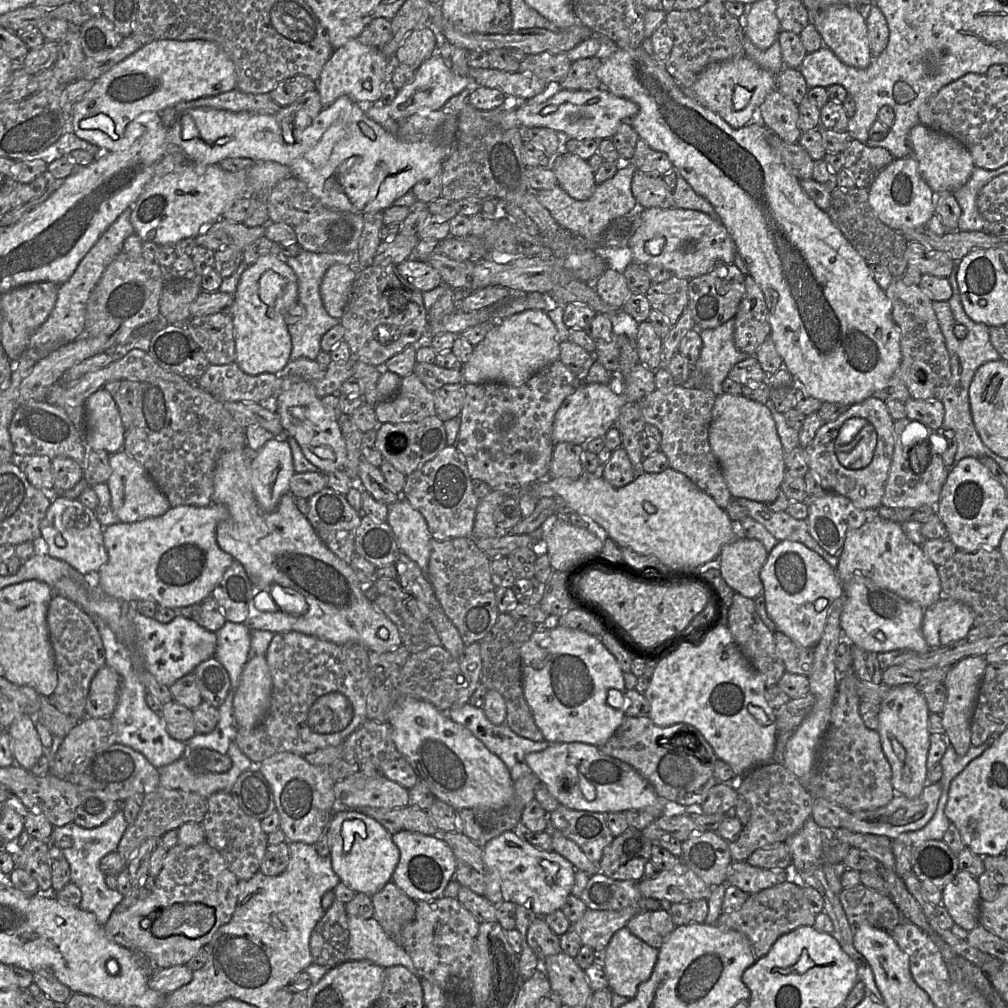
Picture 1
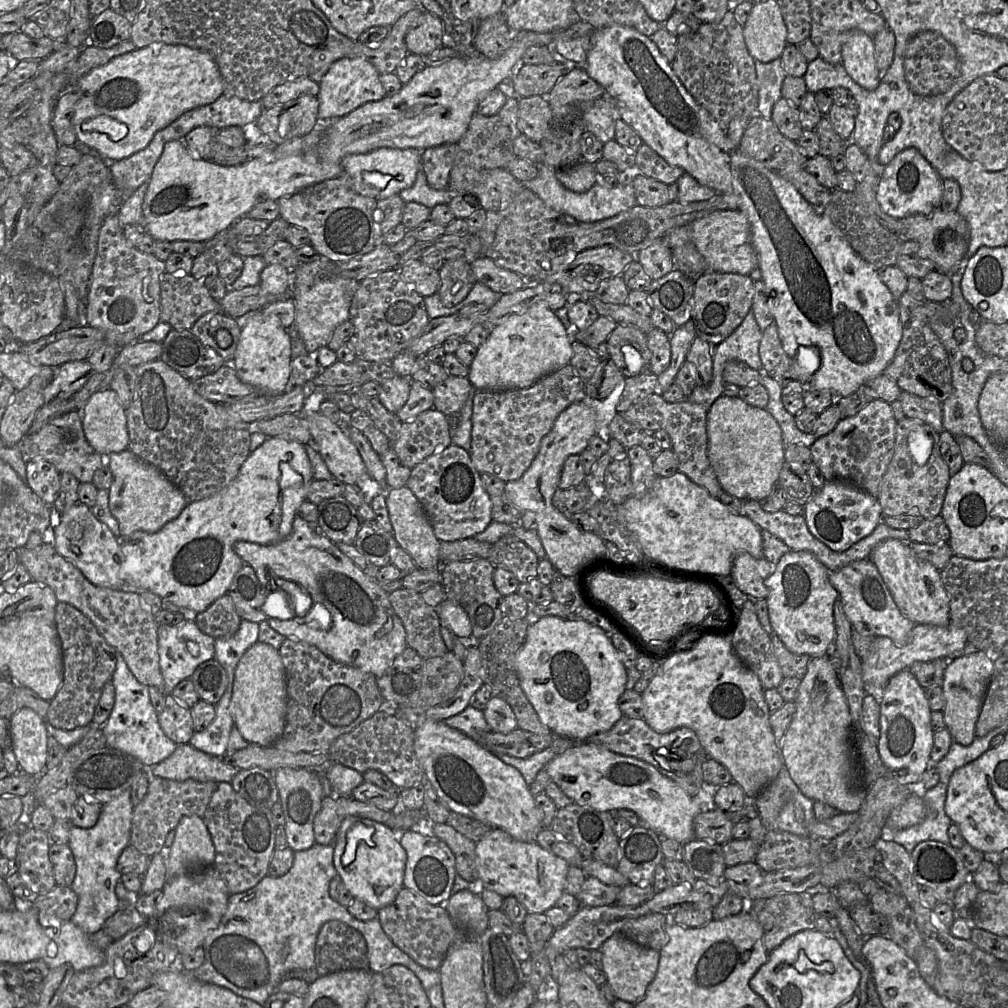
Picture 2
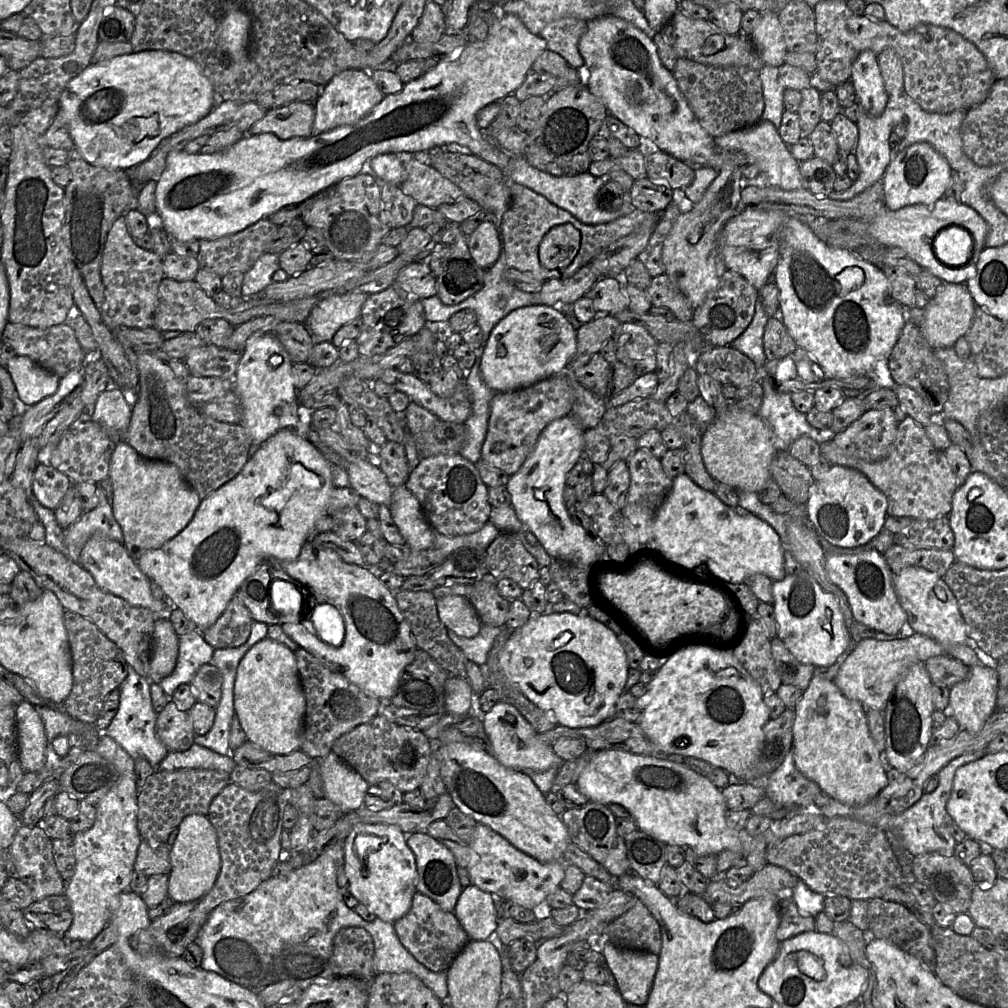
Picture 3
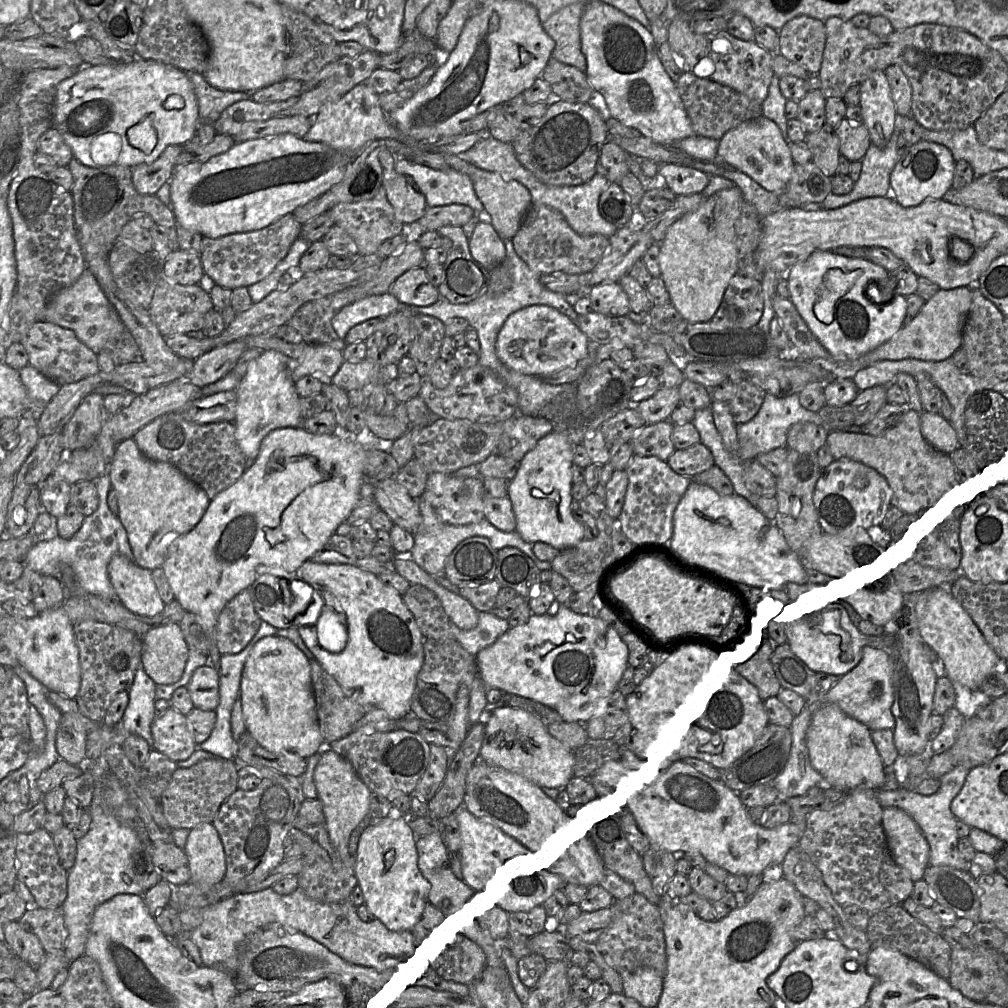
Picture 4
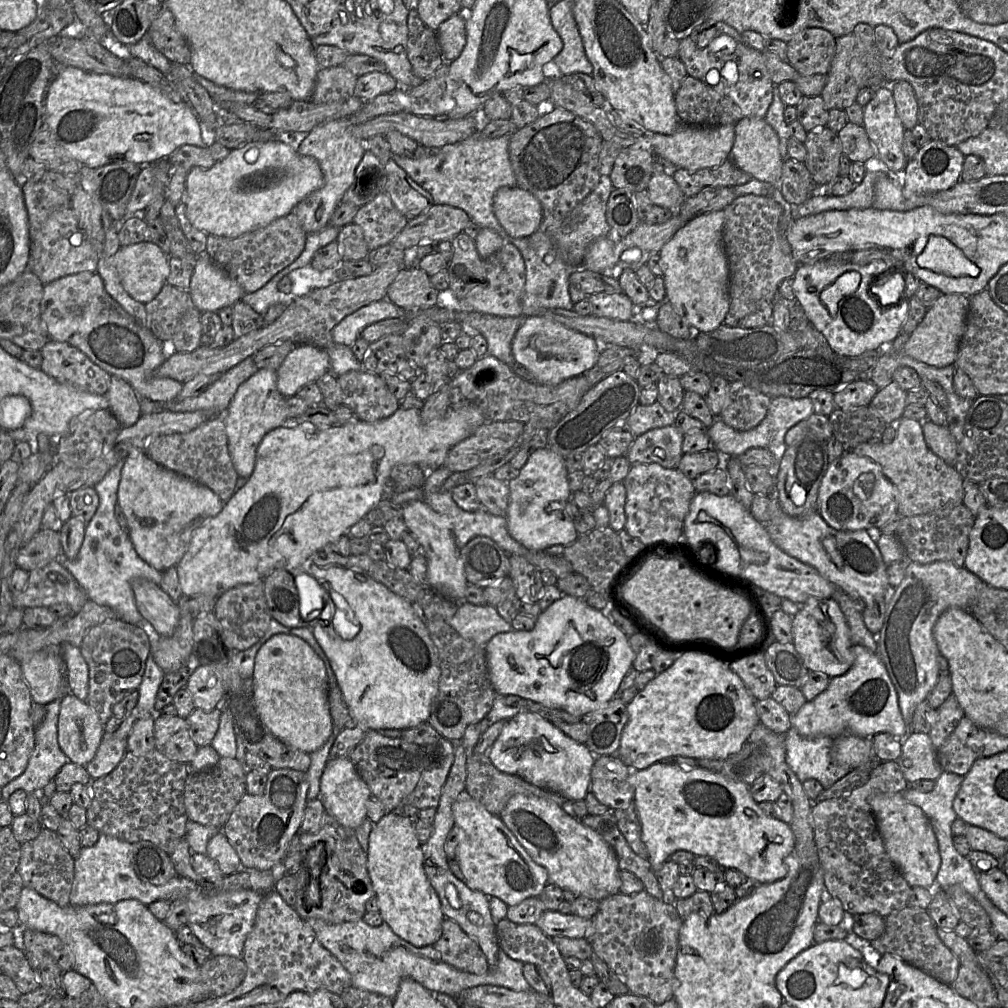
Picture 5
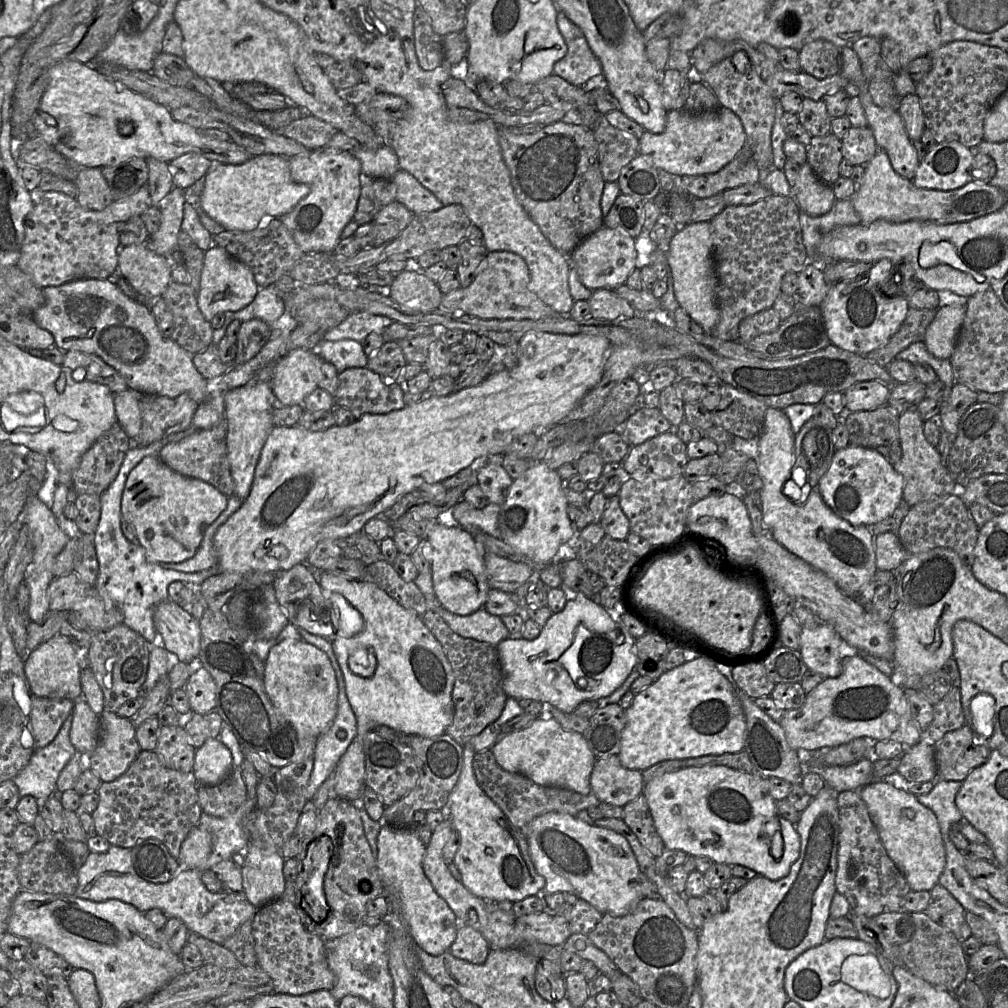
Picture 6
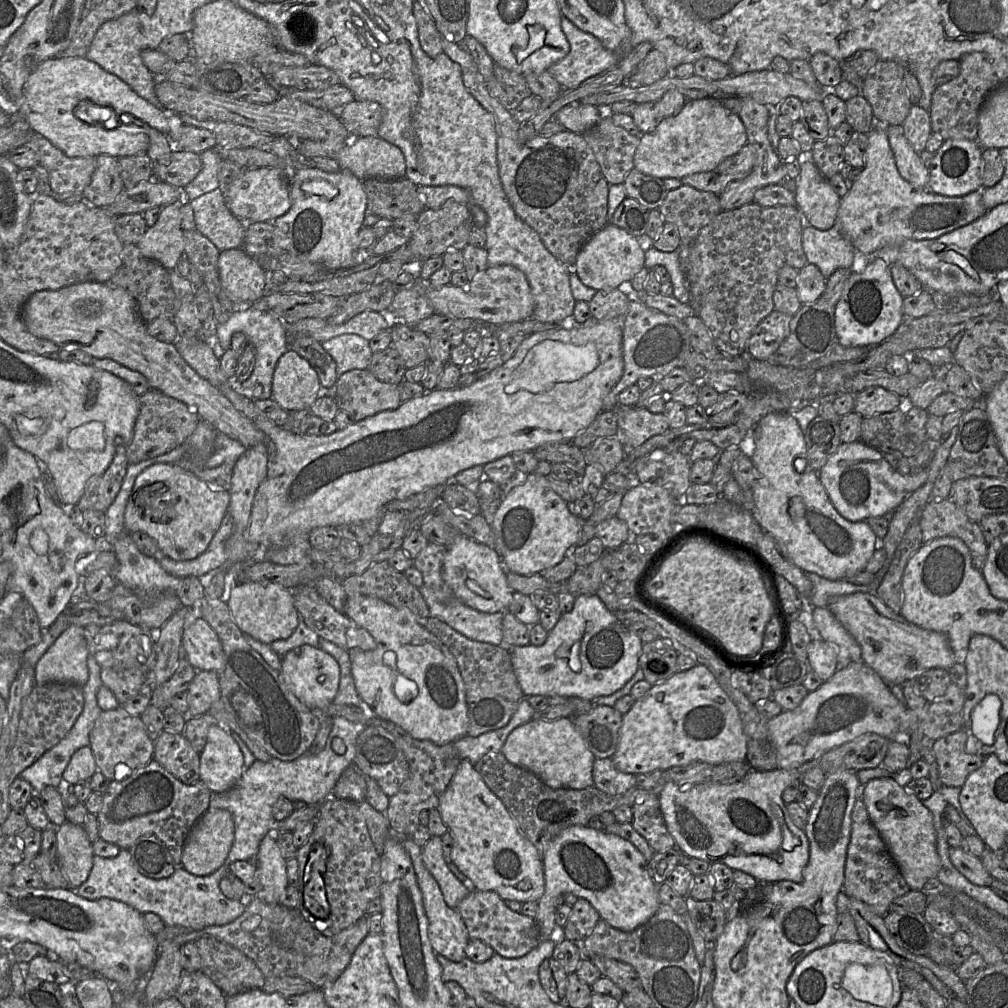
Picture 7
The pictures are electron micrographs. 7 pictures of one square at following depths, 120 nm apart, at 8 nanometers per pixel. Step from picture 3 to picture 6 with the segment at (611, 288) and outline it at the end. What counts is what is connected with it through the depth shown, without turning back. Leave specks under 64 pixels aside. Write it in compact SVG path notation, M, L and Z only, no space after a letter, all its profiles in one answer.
M594 290L587 302L590 307L590 317L595 319L618 321L636 315L636 310L629 302L619 297L613 290Z

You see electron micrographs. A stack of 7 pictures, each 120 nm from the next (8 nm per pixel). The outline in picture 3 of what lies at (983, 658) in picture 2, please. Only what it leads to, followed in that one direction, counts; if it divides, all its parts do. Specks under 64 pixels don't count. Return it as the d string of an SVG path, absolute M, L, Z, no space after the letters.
M971 666L967 678L950 688L949 705L942 712L953 716L961 730L977 733L997 710L997 700L996 669Z

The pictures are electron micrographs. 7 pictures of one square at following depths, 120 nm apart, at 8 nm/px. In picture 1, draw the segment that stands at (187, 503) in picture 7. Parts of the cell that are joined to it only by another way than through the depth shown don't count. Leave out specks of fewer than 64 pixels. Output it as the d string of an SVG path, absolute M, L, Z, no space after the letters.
M121 450L109 457L111 469L107 486L111 495L111 507L120 522L133 523L165 514L170 504L165 495L155 485L145 468L133 457Z

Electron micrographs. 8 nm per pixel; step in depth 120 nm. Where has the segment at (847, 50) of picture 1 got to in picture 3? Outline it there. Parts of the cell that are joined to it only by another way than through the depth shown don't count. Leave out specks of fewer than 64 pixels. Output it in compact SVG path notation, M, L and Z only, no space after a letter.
M862 51L852 65L850 82L855 88L857 102L869 115L878 117L884 112L889 94L877 62L876 54Z

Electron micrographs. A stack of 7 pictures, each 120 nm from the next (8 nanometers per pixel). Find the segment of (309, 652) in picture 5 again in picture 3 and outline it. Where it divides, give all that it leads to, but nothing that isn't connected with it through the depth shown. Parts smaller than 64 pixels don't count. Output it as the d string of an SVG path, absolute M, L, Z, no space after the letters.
M270 638L254 644L237 668L234 710L249 742L272 754L300 750L306 700L294 651Z

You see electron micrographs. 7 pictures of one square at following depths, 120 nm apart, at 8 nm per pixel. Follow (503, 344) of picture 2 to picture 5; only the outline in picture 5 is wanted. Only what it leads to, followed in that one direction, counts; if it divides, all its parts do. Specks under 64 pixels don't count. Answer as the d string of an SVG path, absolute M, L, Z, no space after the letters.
M530 315L524 317L524 322L515 333L511 350L515 361L534 375L536 383L557 386L593 368L601 344L593 337L567 328L548 317Z

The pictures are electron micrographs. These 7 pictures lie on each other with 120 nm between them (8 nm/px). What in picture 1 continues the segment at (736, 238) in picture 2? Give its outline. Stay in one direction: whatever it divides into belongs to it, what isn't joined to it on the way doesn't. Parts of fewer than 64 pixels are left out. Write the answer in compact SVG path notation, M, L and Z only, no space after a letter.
M675 206L669 209L646 208L643 209L641 217L642 223L628 245L633 255L632 263L665 268L672 275L687 280L707 274L717 267L734 263L737 250L726 227L721 221L714 220L703 212Z

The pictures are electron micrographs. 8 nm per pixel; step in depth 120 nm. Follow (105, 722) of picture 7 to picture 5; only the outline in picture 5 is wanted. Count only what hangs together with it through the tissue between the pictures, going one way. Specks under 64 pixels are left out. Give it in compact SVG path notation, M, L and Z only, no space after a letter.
M104 738L95 757L85 766L92 779L106 776L112 772L127 753L126 740Z

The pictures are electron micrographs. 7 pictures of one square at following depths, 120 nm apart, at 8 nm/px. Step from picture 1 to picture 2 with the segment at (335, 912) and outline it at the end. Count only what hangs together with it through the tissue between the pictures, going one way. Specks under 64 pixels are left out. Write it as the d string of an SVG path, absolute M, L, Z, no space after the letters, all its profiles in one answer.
M339 920L326 922L315 945L315 970L325 976L348 969L369 969L366 941L355 928Z

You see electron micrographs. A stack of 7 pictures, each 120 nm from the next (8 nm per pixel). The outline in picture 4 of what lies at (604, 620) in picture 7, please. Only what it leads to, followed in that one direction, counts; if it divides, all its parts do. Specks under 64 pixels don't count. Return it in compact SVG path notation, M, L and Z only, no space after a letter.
M556 601L545 615L532 614L526 624L511 627L493 644L476 655L479 677L488 688L496 688L505 695L518 695L542 703L556 710L565 722L586 724L593 717L604 714L609 697L628 665L628 648L621 636L597 616L576 614Z

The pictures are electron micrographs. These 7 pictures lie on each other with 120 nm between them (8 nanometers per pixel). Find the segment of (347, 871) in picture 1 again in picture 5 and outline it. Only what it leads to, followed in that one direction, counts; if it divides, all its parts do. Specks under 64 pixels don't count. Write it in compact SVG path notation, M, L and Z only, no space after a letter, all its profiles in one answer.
M388 812L373 824L369 835L367 870L378 901L378 912L396 935L415 947L433 946L441 937L445 919L439 896L424 871L423 858L422 843L416 837L414 823L407 817Z

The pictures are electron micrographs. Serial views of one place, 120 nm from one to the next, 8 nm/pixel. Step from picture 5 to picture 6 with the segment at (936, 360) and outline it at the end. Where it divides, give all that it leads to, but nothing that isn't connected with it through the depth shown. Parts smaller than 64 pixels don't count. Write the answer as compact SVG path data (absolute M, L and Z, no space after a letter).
M943 305L925 332L923 343L936 358L950 359L964 322L966 306Z

